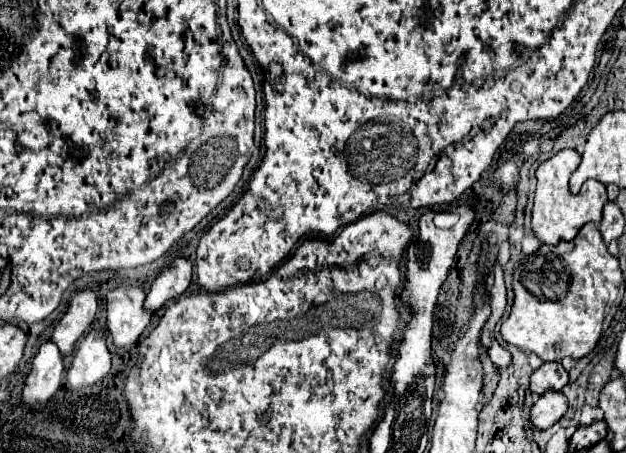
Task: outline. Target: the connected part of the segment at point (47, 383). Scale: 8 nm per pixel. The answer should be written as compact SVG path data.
M45 341L39 347L39 353L33 359L33 369L25 379L23 401L29 405L49 401L51 395L61 387L61 375L63 375L61 353L53 341Z

